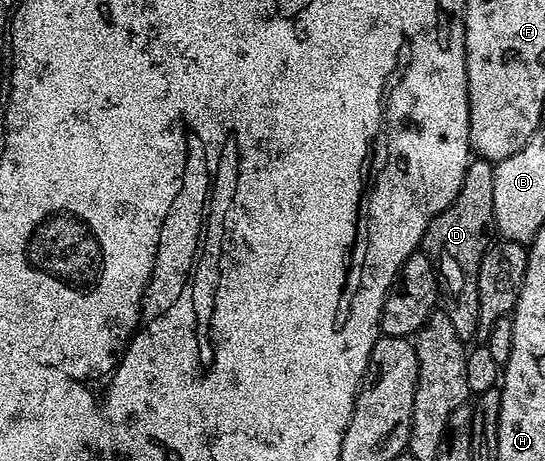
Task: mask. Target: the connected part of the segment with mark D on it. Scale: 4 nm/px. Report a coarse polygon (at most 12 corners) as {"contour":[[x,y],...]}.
{"contour":[[470,162],[421,247],[462,341],[479,326],[494,164]]}

